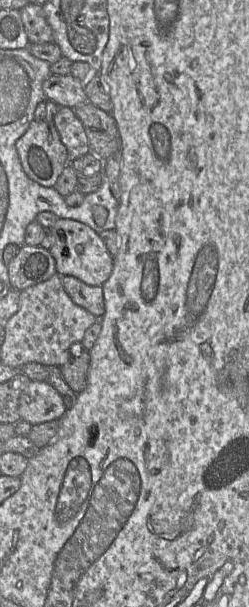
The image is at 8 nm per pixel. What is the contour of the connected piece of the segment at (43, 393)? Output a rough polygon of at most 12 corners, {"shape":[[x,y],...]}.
{"shape":[[30,381],[19,398],[20,418],[33,426],[59,420],[61,395]]}

